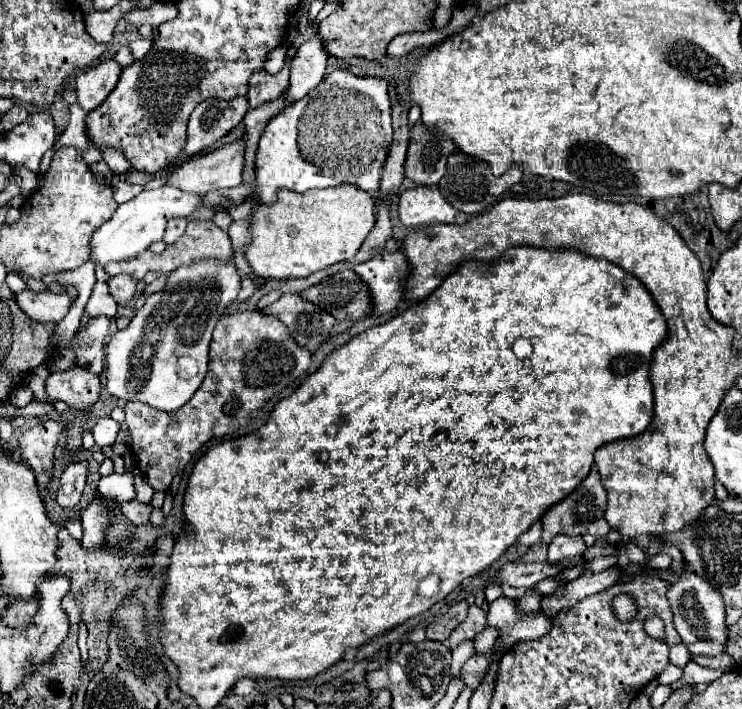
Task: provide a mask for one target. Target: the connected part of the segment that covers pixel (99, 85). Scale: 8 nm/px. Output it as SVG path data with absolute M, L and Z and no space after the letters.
M115 58L101 60L97 66L87 68L75 78L75 90L77 90L77 102L85 112L95 110L115 88L121 74L121 66Z

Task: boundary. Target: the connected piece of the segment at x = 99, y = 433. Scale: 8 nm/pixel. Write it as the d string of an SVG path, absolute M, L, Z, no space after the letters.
M101 418L93 426L93 436L95 436L95 442L97 442L99 448L115 444L117 432L119 432L119 424L115 420L111 420L111 418Z

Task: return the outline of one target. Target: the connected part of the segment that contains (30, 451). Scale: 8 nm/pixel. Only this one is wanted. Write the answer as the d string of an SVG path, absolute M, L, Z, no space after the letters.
M45 420L27 432L23 432L19 440L19 452L31 466L37 484L47 486L53 470L53 452L57 448L59 436L63 432L63 424L57 420Z

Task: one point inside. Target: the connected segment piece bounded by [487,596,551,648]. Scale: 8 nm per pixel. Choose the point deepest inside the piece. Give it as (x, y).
(504, 615)

